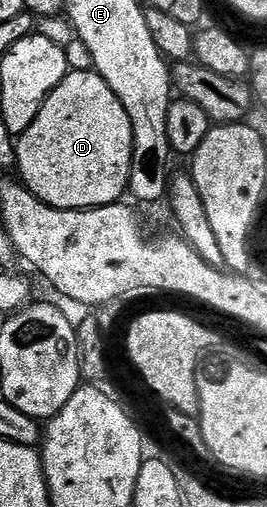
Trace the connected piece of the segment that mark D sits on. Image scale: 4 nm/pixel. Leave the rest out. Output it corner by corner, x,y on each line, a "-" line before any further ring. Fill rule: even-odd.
94,69
70,71
32,118
35,119
28,124
27,131
20,138
18,135
17,146
21,153
17,162
20,167
23,165
23,185
42,202
62,210
93,210
96,206
118,203
122,199
119,197
128,193
133,160
133,124
119,97

